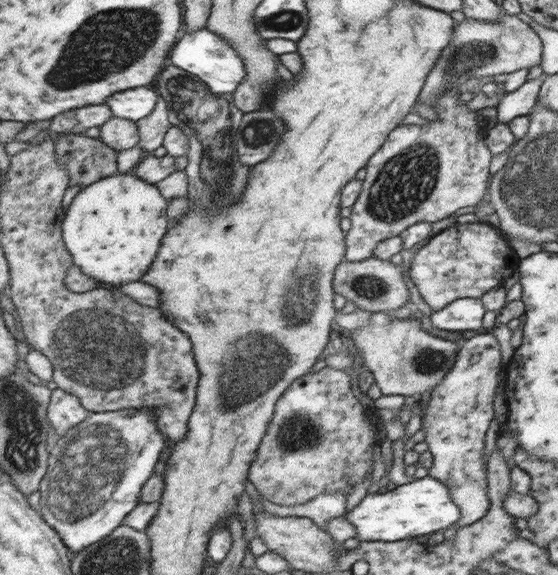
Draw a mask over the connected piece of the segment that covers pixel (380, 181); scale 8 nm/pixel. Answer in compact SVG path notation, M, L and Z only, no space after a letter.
M454 86L442 89L440 92L432 92L432 94L437 95L435 98L435 103L433 104L432 110L436 114L436 120L426 120L425 126L420 125L406 125L401 129L395 128L388 134L386 141L381 145L381 148L369 159L369 163L365 167L365 176L361 180L361 189L359 195L356 197L355 203L350 208L350 215L348 220L350 220L350 228L346 232L346 260L348 262L358 262L360 260L365 260L373 256L374 247L381 240L386 240L387 238L392 238L393 236L399 236L400 233L408 229L410 225L414 225L419 222L436 222L436 220L442 220L446 216L450 216L452 212L456 212L459 208L464 208L465 206L474 206L480 202L480 198L484 196L486 192L486 186L488 184L488 162L490 162L490 151L486 148L485 142L482 142L482 128L481 122L477 122L475 114L476 111L471 111L467 105L460 104L458 101L458 96L460 92L463 92L463 86Z

